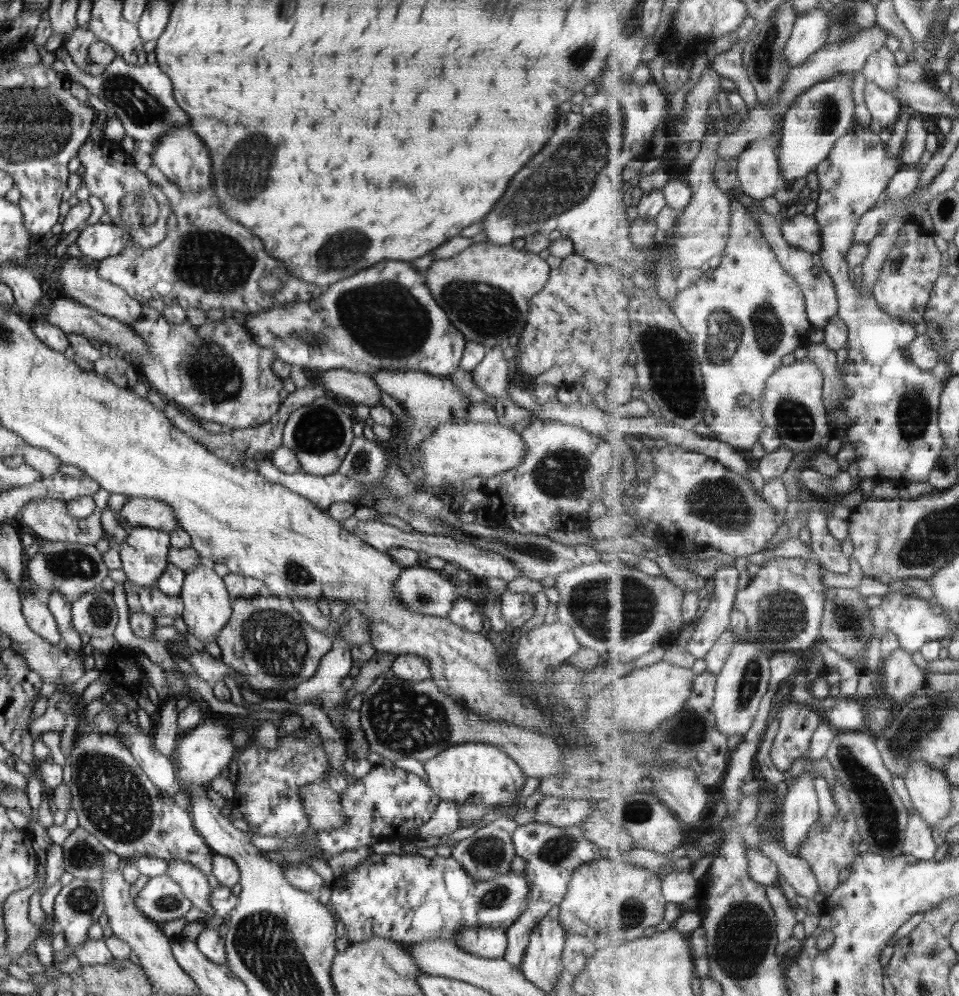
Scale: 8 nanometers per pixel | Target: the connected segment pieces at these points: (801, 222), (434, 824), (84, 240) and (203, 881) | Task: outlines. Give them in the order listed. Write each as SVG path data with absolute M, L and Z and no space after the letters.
M799 214L784 218L782 228L786 238L798 248L822 254L825 244L822 224L815 215Z
M441 800L437 804L432 816L415 831L422 837L450 834L459 827L457 804L451 800Z
M114 223L84 225L76 242L88 259L104 260L120 254L132 239L131 232Z
M170 859L167 863L167 875L181 886L192 905L208 914L210 922L215 924L218 918L216 909L210 905L209 894L212 888L208 884L207 874L183 860Z

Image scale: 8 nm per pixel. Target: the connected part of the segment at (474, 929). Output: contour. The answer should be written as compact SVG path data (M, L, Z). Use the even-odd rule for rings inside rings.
M475 925L457 932L454 942L466 952L489 959L505 956L507 931Z

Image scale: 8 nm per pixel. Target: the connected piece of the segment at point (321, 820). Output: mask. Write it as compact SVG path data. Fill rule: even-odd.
M307 784L299 793L310 828L318 831L332 830L348 823L340 794L326 784Z

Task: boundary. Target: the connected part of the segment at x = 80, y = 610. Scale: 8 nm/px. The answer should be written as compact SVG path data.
M101 585L85 592L71 604L71 618L80 635L106 638L114 634L119 618L112 592Z

